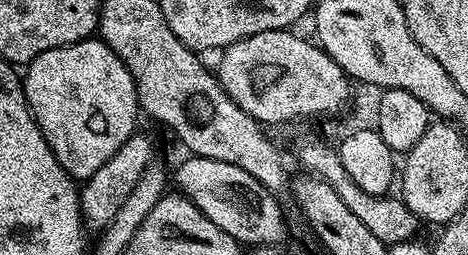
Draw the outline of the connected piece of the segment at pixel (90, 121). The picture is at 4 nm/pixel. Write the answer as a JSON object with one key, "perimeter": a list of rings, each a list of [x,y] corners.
{"perimeter":[[[101,39],[53,47],[37,55],[22,74],[23,94],[57,163],[82,183],[137,131],[139,96],[131,72]]]}

